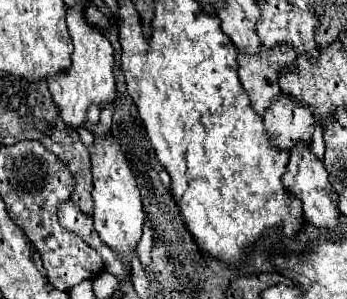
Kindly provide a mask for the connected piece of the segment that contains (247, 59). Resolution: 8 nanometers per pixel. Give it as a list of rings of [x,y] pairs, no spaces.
[[[279,44],[273,48],[261,46],[259,54],[239,52],[237,74],[257,114],[265,114],[267,106],[279,94],[279,88],[277,88],[279,70],[277,68],[287,66],[289,70],[295,70],[293,66],[295,58],[297,58],[297,52],[289,44]]]

